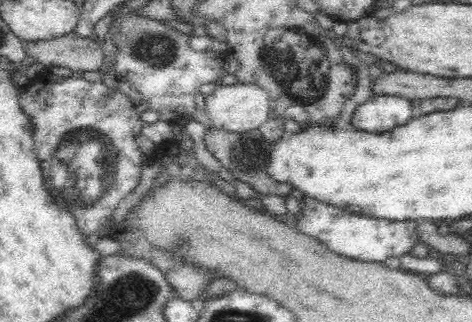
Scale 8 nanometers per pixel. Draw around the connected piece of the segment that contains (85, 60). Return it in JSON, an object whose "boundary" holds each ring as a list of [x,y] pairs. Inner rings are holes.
{"boundary":[[[76,32],[54,36],[48,40],[22,40],[26,56],[34,58],[34,64],[70,68],[72,72],[98,72],[104,64],[102,42],[96,38],[86,38]]]}

